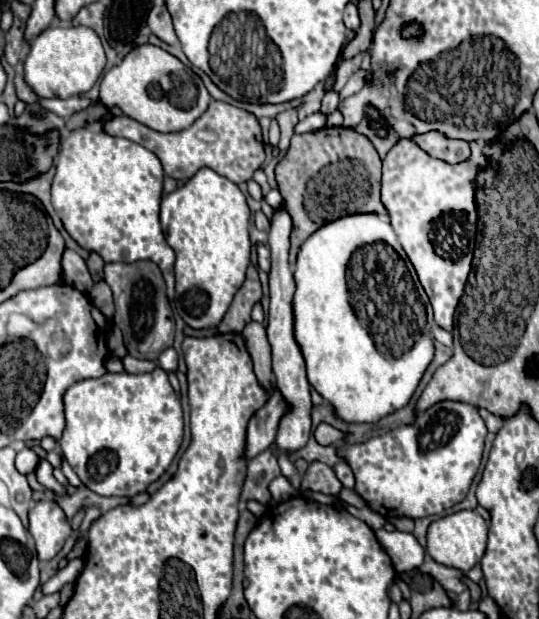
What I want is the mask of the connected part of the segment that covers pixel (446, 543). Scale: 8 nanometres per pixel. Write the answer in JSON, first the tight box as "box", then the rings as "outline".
{"box":[426,511,488,573],"outline":[[[458,511],[430,523],[426,551],[436,563],[454,567],[466,573],[484,557],[486,537],[488,537],[488,523],[476,511]]]}

